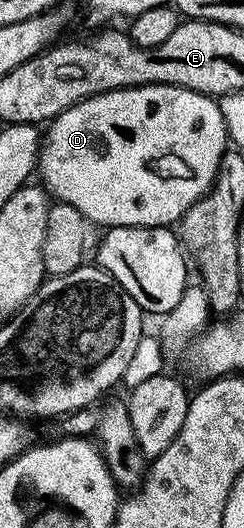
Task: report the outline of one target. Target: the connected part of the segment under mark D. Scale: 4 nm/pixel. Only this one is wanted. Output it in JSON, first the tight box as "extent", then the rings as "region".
{"extent":[36,86,228,228],"region":[[[133,86],[85,98],[80,104],[60,112],[60,116],[56,116],[54,121],[45,127],[42,144],[38,151],[36,174],[37,177],[42,177],[40,182],[47,195],[53,196],[64,204],[72,204],[72,208],[76,208],[76,212],[84,215],[87,223],[94,225],[95,222],[96,225],[102,226],[101,228],[111,226],[164,226],[170,228],[181,223],[182,217],[188,210],[210,191],[222,155],[226,153],[227,149],[228,135],[222,108],[211,95],[201,94],[195,90],[186,90],[182,86]]]}

